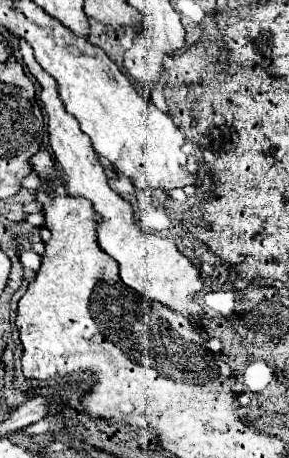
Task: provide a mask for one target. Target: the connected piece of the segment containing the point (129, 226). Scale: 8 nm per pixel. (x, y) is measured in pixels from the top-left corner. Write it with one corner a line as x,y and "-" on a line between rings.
19,38
19,48
23,54
23,60
31,72
31,76
41,84
41,102
43,110
47,114
47,130
49,130
49,144
55,156
57,168
61,168
61,178
65,182
67,194
69,196
83,196
87,198
95,212
101,216
99,226
97,226
97,240
99,246
119,264
119,276
121,280
137,290
141,296
145,296
151,302
161,302
163,306
171,308
173,312
179,312
193,322
203,318
203,308
197,304
195,296
205,288
199,270
193,266
189,258
185,258
171,240
159,238
159,236
149,236
141,232
141,228
135,222
133,208
129,202
125,202
121,196
117,196
109,184
103,166
99,164
89,136
85,136
79,130
77,120
65,112
63,102
57,92
57,82
53,76
49,76
33,58
33,50
27,48
27,42

